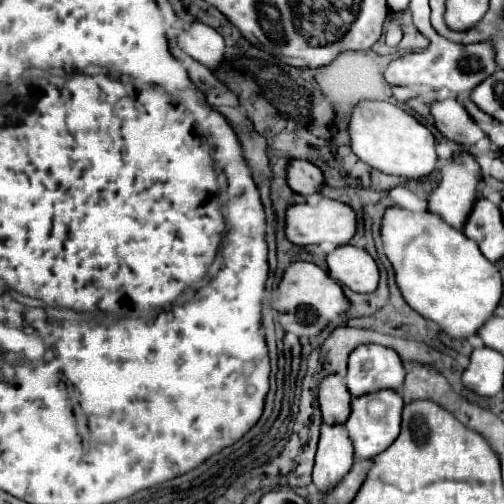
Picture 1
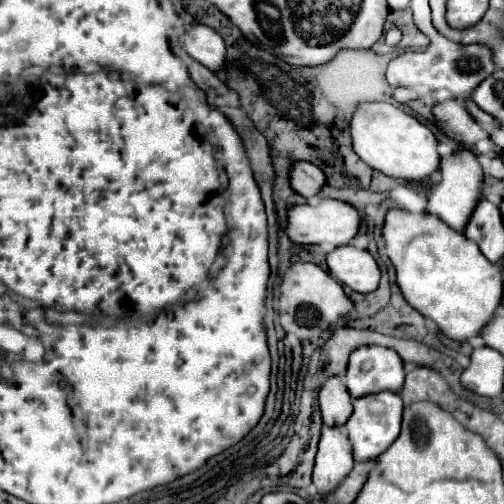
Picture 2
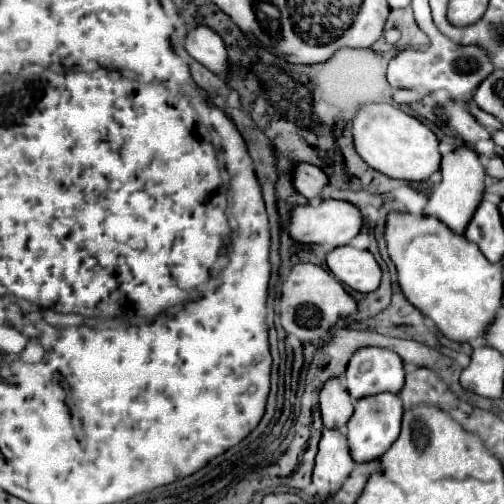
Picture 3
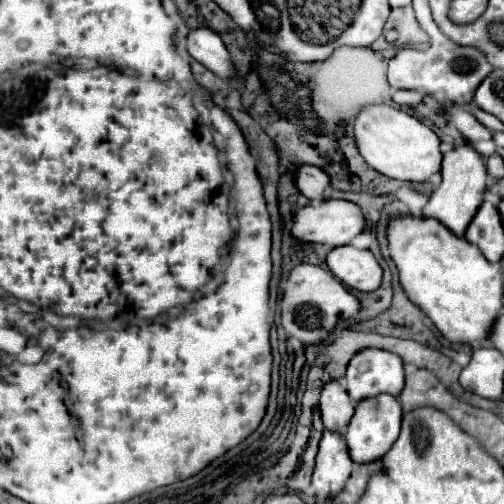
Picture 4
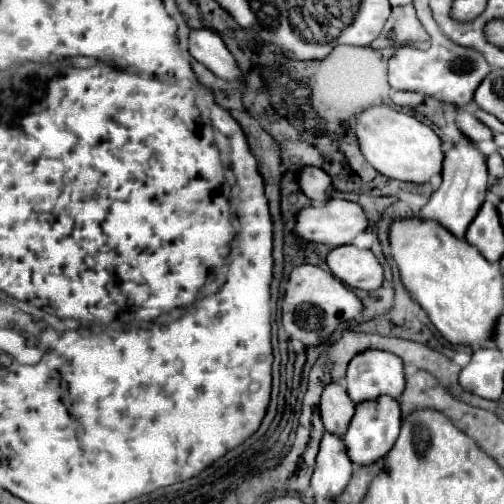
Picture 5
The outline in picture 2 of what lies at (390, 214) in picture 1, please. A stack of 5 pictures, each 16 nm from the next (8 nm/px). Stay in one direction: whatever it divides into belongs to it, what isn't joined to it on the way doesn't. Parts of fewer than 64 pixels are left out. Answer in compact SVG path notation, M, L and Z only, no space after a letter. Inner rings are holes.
M390 210L384 222L386 252L396 266L404 298L426 318L434 320L444 336L466 342L480 336L480 328L502 306L502 268L484 258L478 246L430 214Z

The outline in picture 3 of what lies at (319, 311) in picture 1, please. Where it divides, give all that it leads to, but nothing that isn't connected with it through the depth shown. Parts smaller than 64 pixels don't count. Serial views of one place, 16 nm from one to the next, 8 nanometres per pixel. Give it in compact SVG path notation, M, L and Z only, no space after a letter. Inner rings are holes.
M296 264L288 278L282 284L282 294L278 300L280 324L288 334L294 334L302 342L318 342L326 340L330 330L338 320L346 320L348 316L358 312L358 302L352 294L344 290L344 286L334 280L334 276L320 266L314 264Z

